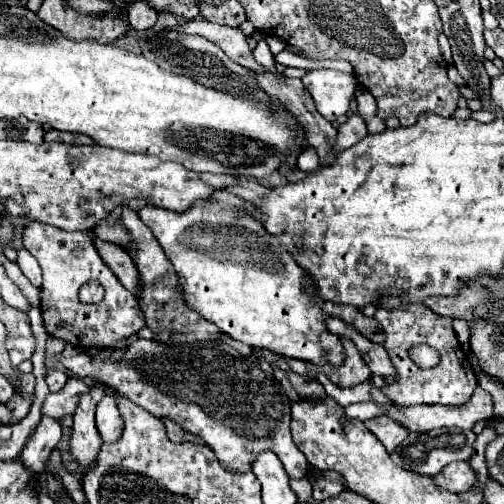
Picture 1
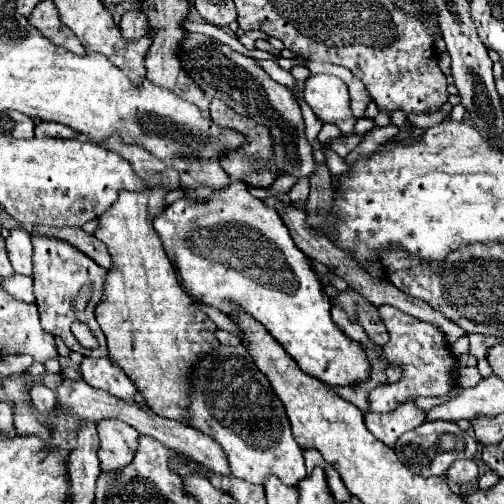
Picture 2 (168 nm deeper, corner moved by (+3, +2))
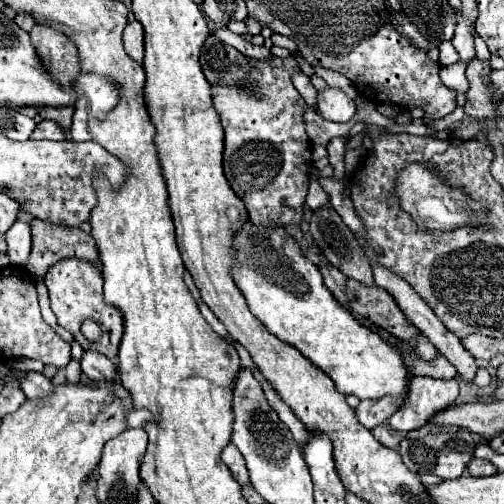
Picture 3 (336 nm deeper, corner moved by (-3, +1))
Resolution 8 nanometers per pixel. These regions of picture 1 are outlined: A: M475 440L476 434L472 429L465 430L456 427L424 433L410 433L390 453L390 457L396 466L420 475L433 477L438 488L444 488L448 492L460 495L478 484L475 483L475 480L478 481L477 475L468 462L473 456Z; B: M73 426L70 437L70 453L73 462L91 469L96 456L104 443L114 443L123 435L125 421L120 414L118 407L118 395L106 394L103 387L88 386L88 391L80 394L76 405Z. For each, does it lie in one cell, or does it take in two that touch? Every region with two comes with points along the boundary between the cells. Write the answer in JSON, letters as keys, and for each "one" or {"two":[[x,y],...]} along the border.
{"A":{"two":[[467,461],[455,460],[450,462],[432,476]]},"B":{"two":[[106,395],[95,406],[95,427],[103,443]]}}

